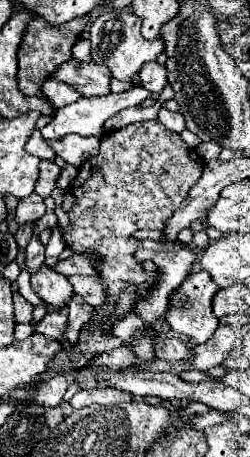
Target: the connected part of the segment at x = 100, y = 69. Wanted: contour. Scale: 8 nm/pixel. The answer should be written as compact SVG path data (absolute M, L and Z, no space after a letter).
M69 59L65 61L57 71L55 77L73 85L81 95L85 97L101 97L109 95L109 83L111 83L111 71L105 65L97 65L93 61L77 61Z

